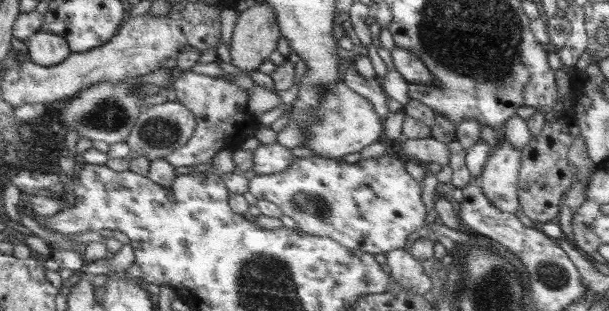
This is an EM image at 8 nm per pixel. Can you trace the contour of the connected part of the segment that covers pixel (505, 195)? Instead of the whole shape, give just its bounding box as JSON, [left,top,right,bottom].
[476,140,521,212]

